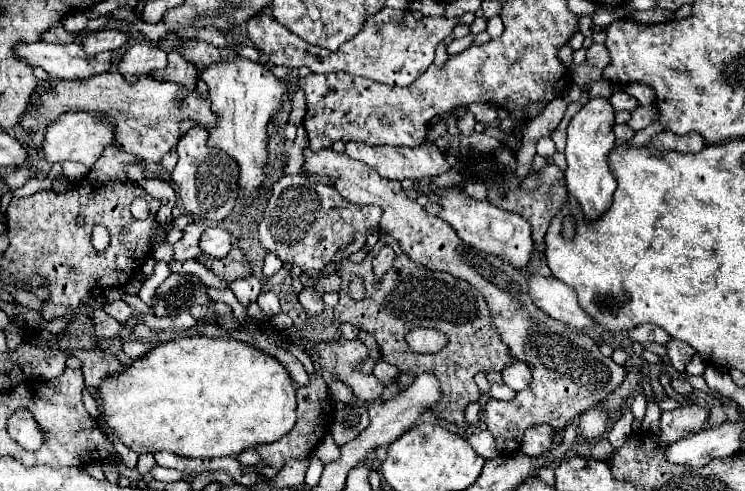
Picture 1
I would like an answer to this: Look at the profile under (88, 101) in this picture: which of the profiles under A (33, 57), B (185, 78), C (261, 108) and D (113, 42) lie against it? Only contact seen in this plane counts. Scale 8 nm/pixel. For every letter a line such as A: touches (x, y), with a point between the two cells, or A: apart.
A: touches (81, 79)
B: touches (171, 81)
C: touches (214, 112)
D: apart

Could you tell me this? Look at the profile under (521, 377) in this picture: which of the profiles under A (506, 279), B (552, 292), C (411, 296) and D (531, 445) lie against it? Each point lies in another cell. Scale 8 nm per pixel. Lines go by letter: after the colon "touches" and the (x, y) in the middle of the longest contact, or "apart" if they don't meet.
A: touches (529, 369)
B: apart
C: touches (507, 364)
D: apart

